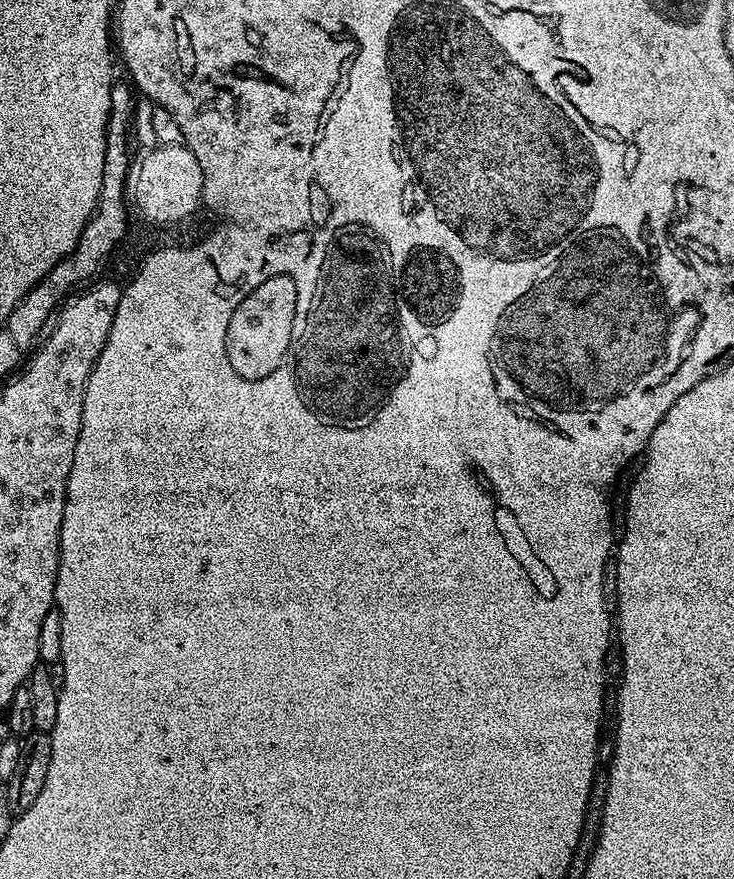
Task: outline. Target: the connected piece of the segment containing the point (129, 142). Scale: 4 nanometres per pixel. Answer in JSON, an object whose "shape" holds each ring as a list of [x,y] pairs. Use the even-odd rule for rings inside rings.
{"shape":[[[126,71],[116,83],[119,88],[124,88],[124,92],[128,92],[128,116],[124,116],[124,180],[120,180],[120,208],[124,208],[124,192],[130,192],[130,176],[132,176],[134,166],[138,162],[144,162],[148,156],[162,152],[162,150],[182,150],[182,152],[190,154],[190,158],[196,162],[198,174],[200,174],[198,192],[200,192],[200,188],[206,188],[206,174],[209,173],[209,167],[205,166],[198,157],[195,147],[187,137],[187,132],[184,132],[183,125],[180,125],[176,116],[172,116],[170,109],[165,105],[159,105],[159,100],[156,100],[152,93],[145,92],[134,72]],[[140,108],[144,108],[144,120],[152,130],[150,144],[144,144],[142,136],[140,136]]]}

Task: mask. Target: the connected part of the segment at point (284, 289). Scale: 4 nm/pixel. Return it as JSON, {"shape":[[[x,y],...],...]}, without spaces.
{"shape":[[[289,276],[266,278],[262,286],[254,286],[238,302],[238,318],[232,319],[226,334],[224,349],[235,372],[273,372],[286,358],[292,341],[296,313],[296,287]]]}

